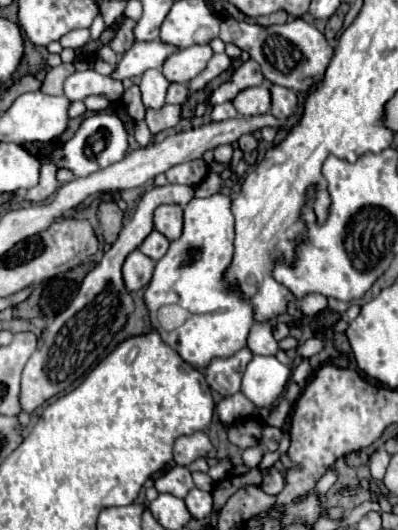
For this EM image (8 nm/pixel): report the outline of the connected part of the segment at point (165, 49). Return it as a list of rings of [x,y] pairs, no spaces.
[[[149,41],[149,43],[135,43],[117,63],[113,73],[109,77],[123,81],[123,79],[133,79],[141,77],[147,69],[159,69],[163,61],[177,51],[177,47],[167,45],[163,41]]]

